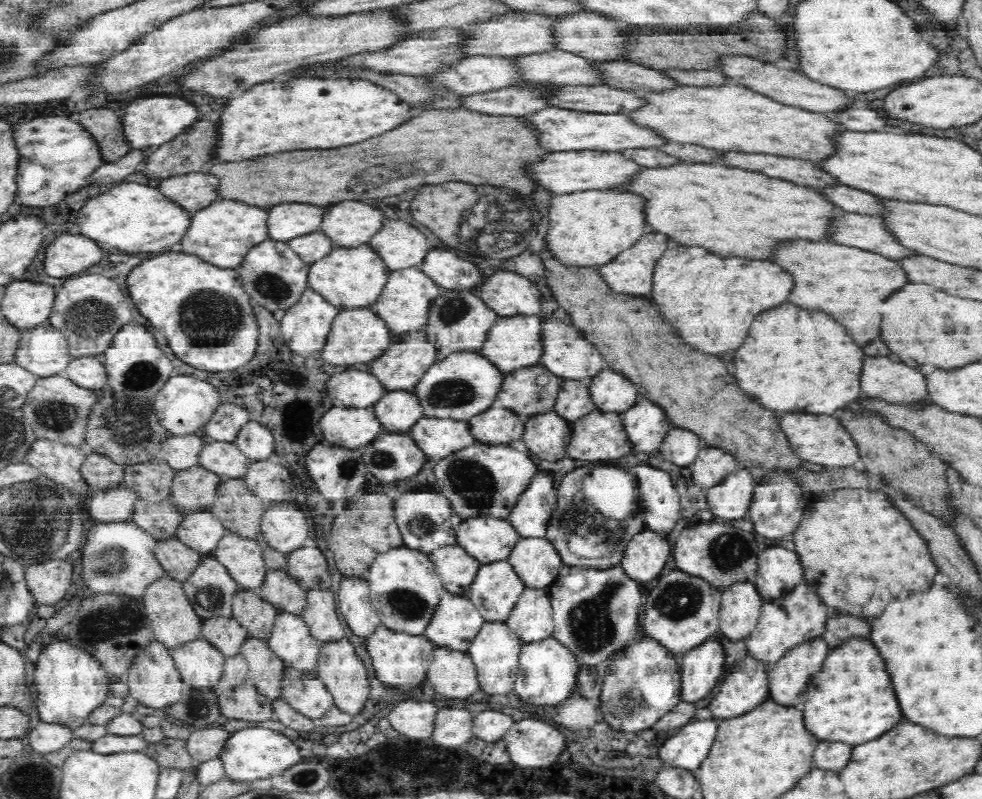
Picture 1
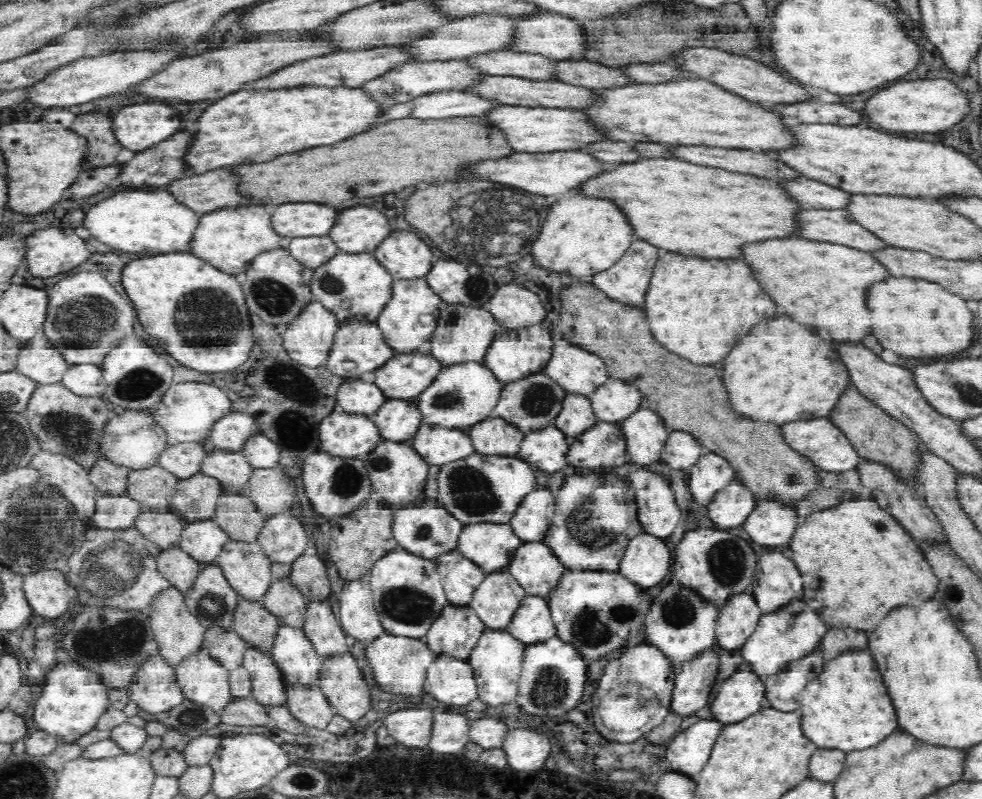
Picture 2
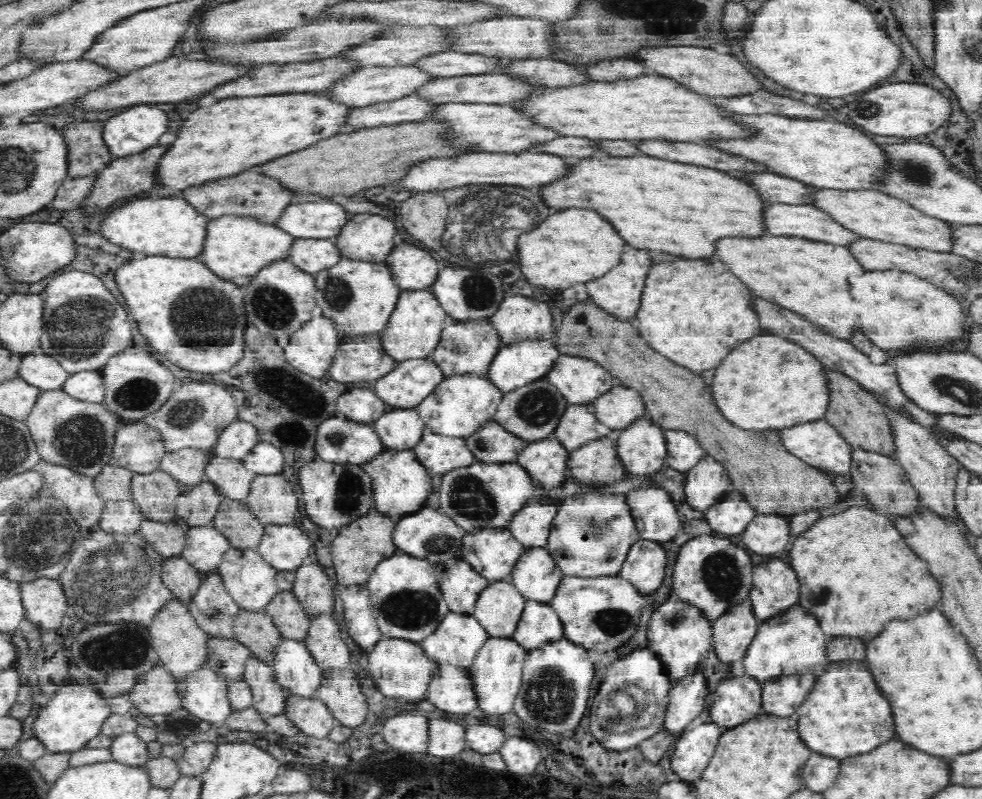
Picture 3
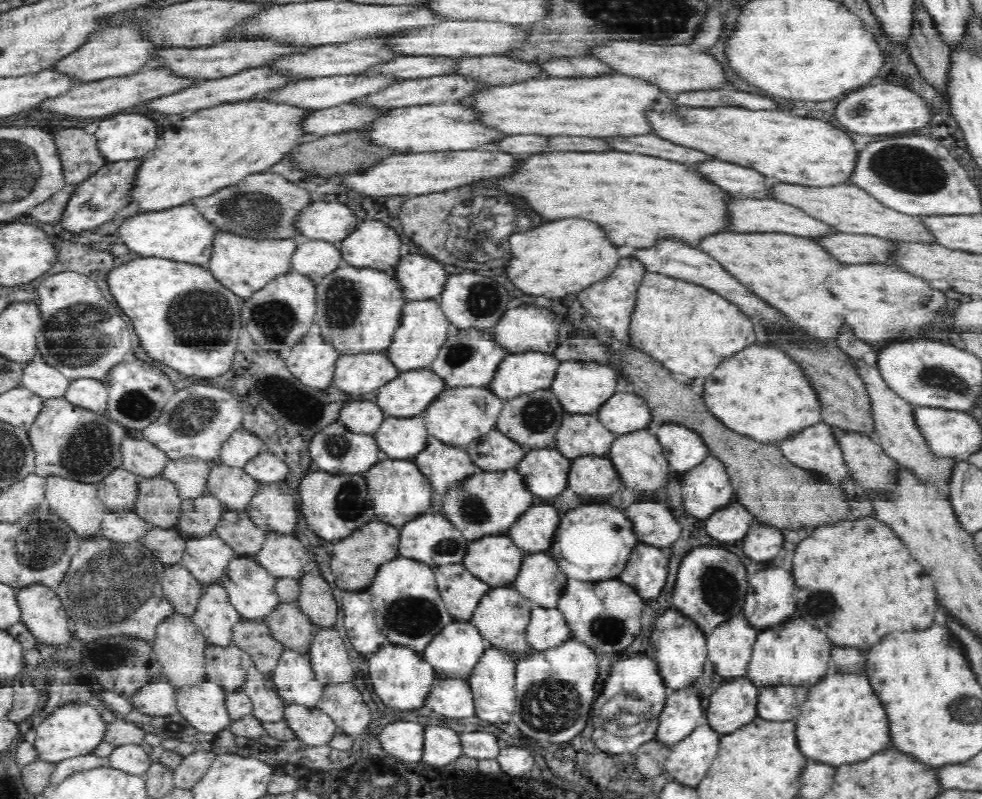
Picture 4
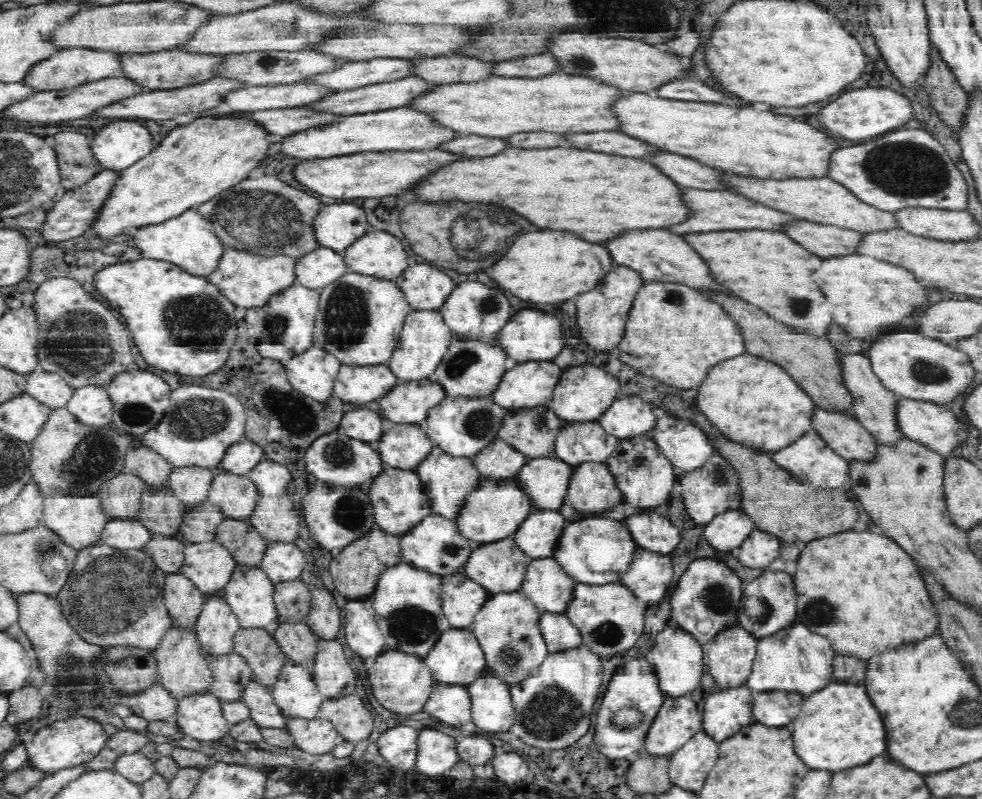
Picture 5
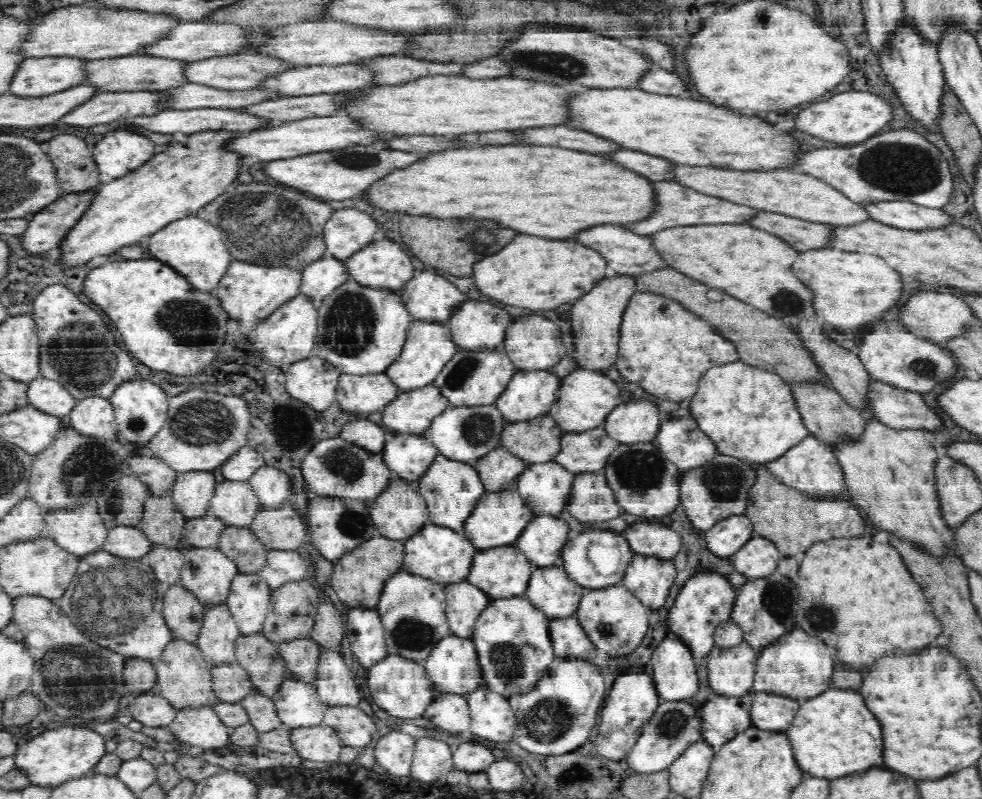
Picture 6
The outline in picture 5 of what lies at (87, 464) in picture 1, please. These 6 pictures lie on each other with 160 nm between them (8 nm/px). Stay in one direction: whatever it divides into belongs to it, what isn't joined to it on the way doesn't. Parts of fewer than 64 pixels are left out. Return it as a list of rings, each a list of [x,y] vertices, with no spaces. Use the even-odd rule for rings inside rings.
[[[122,471],[107,480],[96,492],[103,511],[114,518],[136,518],[141,496],[150,485],[138,475]]]

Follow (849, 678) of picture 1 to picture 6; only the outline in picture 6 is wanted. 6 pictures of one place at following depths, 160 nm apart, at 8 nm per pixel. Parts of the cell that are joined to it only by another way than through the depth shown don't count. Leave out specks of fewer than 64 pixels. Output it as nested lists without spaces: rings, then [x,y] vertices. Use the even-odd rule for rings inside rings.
[[[826,690],[824,694],[810,698],[798,710],[788,728],[788,738],[794,748],[794,758],[802,770],[812,776],[838,778],[850,772],[868,770],[884,762],[882,752],[882,726],[876,716],[866,708],[862,694],[854,690]]]

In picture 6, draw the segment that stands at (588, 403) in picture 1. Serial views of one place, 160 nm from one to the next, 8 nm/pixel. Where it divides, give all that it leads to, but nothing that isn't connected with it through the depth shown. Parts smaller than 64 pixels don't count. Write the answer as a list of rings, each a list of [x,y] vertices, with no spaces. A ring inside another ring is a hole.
[[[602,425],[580,432],[565,432],[554,460],[573,473],[604,471],[610,455],[621,442],[608,436]]]

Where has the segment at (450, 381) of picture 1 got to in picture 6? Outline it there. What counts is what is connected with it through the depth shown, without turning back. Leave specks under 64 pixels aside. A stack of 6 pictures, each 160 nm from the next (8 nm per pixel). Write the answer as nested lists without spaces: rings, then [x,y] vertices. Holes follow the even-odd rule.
[[[448,404],[440,414],[432,418],[425,435],[448,459],[470,463],[482,454],[501,447],[500,439],[507,421],[502,411],[495,405],[454,406]]]

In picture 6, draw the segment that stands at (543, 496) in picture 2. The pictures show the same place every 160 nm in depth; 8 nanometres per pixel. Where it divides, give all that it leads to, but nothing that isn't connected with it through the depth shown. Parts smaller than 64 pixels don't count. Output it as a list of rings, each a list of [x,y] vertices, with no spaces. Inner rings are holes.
[[[535,514],[515,540],[515,545],[535,566],[548,566],[560,557],[560,550],[568,540],[568,530],[568,524],[556,516]]]

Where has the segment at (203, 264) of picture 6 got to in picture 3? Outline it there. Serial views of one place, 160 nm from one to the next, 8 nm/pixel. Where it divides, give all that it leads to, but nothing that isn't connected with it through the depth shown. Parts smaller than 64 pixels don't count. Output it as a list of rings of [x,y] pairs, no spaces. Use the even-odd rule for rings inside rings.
[[[145,197],[133,201],[126,200],[124,204],[121,200],[119,206],[107,211],[106,218],[98,224],[98,232],[100,231],[110,244],[132,252],[162,254],[174,258],[198,257],[206,234],[206,224],[210,220],[190,203],[177,197]]]

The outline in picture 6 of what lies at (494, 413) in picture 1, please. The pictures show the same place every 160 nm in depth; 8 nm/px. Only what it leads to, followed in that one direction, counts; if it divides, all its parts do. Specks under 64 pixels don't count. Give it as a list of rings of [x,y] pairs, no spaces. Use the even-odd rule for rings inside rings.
[[[503,447],[482,454],[470,464],[478,471],[486,491],[506,490],[528,462]]]

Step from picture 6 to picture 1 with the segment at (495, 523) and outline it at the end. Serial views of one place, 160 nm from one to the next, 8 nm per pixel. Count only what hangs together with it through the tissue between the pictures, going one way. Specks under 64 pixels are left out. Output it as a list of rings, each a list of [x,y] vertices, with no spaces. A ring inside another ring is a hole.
[[[477,439],[472,443],[436,462],[435,486],[448,497],[456,514],[463,519],[478,516],[507,519],[518,497],[536,474],[536,465],[528,452],[518,452],[510,444],[482,442]]]

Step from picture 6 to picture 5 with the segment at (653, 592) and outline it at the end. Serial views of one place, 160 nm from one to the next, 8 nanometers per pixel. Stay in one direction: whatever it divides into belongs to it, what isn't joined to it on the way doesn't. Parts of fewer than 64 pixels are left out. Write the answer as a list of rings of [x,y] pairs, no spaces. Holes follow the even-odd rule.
[[[638,546],[629,569],[621,576],[621,583],[645,603],[657,604],[665,596],[672,576],[672,560],[668,554]]]

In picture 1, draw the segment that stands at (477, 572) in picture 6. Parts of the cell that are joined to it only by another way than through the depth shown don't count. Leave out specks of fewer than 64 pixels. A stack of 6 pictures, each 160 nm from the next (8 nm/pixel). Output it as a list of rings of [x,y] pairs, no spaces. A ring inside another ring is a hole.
[[[478,516],[464,519],[456,529],[457,544],[466,549],[468,554],[476,557],[480,564],[488,564],[498,559],[507,559],[521,534],[516,527],[504,518],[494,516]]]

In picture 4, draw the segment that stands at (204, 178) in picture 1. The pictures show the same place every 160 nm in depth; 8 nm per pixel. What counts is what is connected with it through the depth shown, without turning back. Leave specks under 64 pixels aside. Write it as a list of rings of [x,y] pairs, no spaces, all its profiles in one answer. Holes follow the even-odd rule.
[[[260,172],[260,174],[249,174],[240,182],[224,186],[208,196],[192,198],[190,202],[204,218],[214,224],[216,229],[231,230],[248,236],[288,238],[288,236],[299,237],[296,229],[292,227],[294,216],[312,201],[308,200],[306,190],[288,182],[286,178],[278,174]]]

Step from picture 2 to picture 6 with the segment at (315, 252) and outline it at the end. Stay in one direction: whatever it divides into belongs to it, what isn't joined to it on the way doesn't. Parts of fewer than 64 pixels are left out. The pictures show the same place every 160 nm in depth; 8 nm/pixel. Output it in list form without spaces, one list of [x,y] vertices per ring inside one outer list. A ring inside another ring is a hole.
[[[326,254],[308,262],[300,272],[299,292],[318,303],[350,278],[345,259]]]

